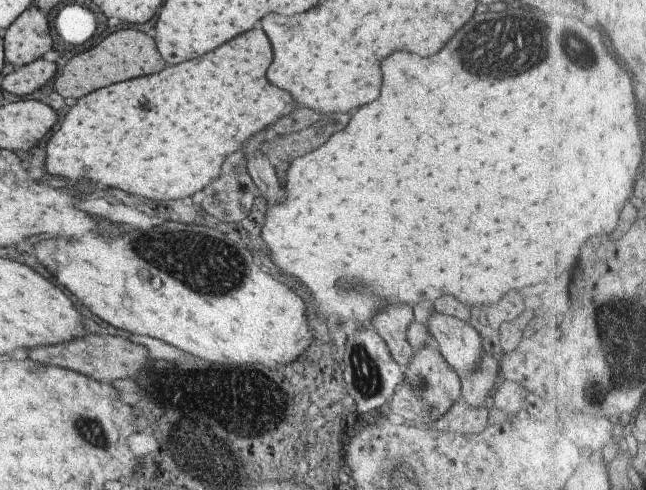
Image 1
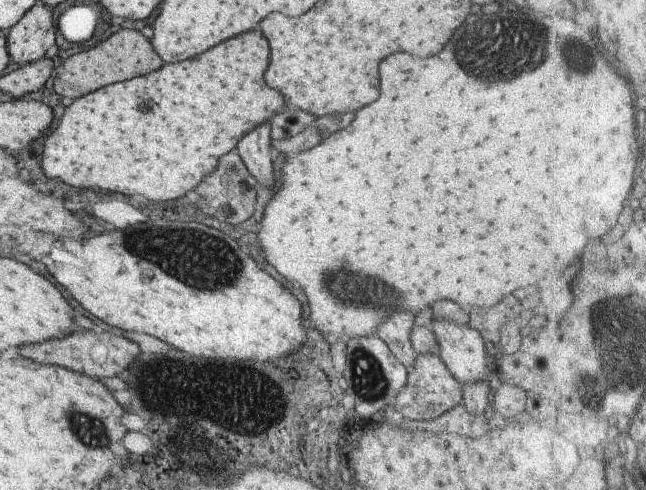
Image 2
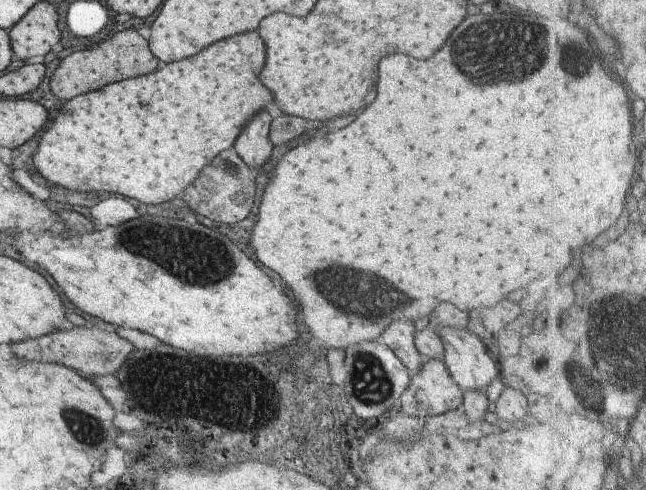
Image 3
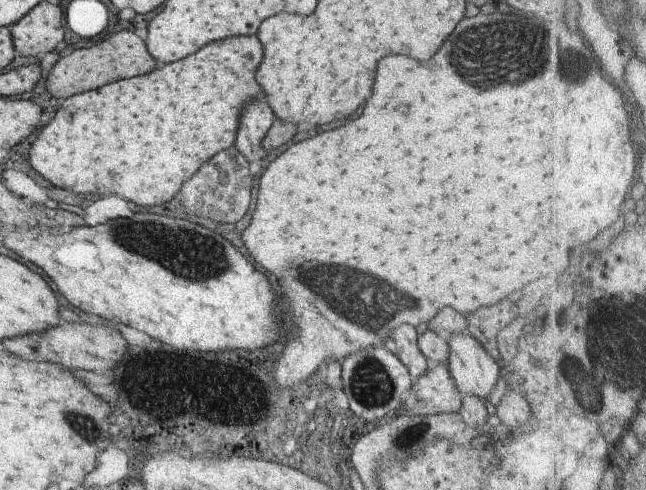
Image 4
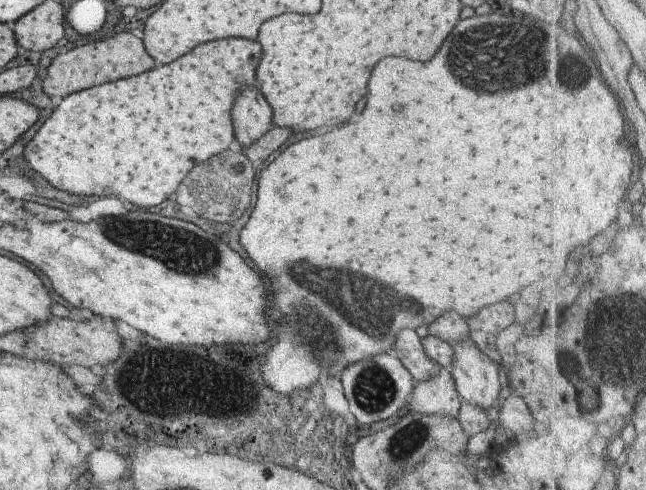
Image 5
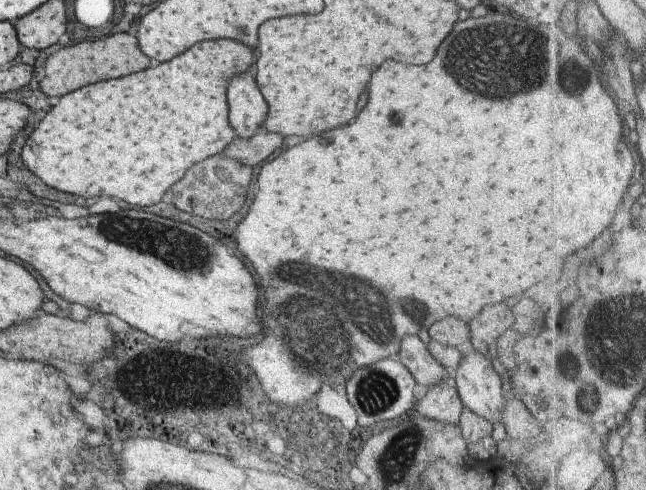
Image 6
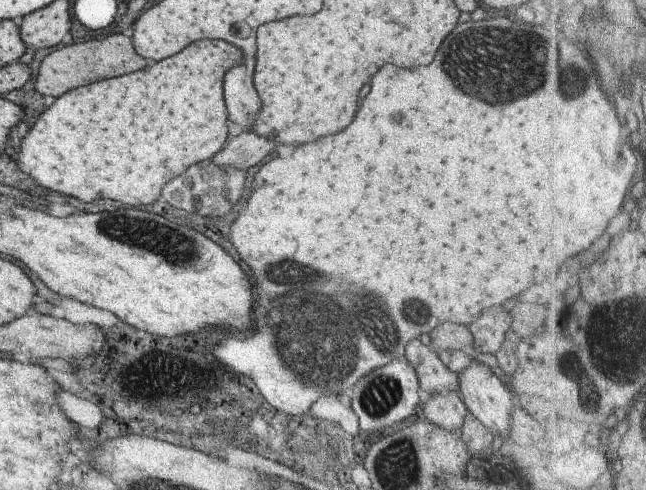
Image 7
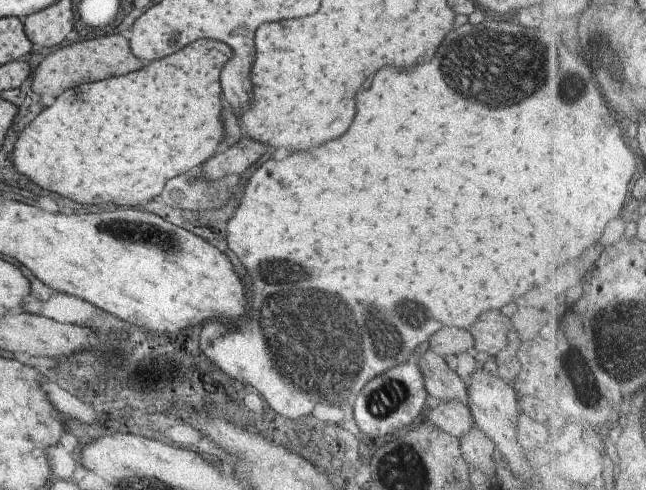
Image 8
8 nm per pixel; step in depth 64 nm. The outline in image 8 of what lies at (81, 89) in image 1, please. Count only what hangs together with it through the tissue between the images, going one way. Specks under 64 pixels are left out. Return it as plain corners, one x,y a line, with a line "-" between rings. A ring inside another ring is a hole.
122,35
99,36
99,38
71,43
63,48
57,48
55,52
48,53
34,71
31,90
35,94
45,94
55,98
67,89
95,80
100,81
109,76
121,76
121,74
136,71
143,64
144,62
131,52
128,39

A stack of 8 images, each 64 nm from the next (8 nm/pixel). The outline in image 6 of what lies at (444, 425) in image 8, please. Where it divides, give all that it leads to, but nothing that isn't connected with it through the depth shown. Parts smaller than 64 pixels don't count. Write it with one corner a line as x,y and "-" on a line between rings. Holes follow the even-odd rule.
445,378
434,385
428,386
419,399
415,398
413,408
428,419
457,425
462,405
451,378

